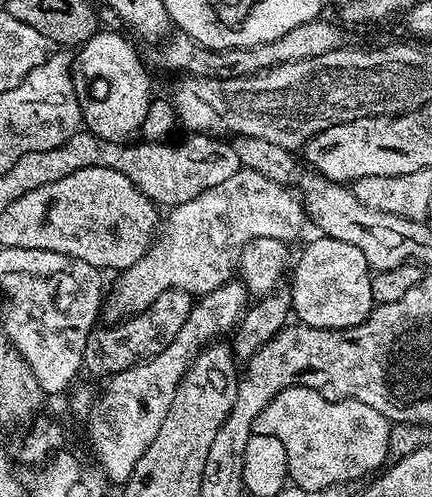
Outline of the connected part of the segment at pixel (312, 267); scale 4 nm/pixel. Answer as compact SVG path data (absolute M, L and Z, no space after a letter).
M317 236L317 241L312 241L300 253L300 258L295 258L292 273L292 313L295 320L302 325L318 327L319 329L349 329L362 323L372 314L374 302L372 299L372 273L362 251L350 243L342 242L338 238Z

